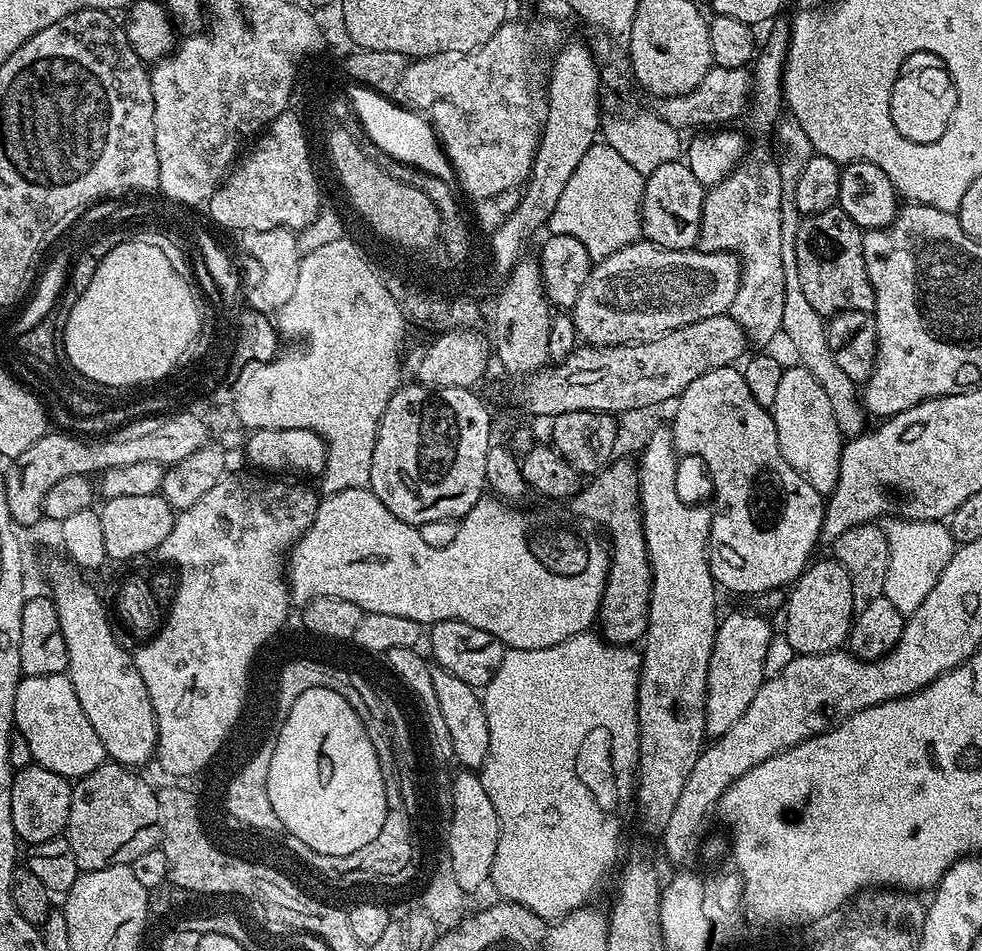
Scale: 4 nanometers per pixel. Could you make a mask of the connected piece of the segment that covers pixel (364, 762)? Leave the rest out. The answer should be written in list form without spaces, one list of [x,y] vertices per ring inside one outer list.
[[[310,688],[299,694],[277,734],[269,768],[270,806],[285,830],[319,854],[353,854],[374,842],[386,822],[390,788],[384,780],[386,768],[379,764],[378,754],[374,754],[373,733],[359,720],[353,706],[340,694],[334,694],[334,690]]]

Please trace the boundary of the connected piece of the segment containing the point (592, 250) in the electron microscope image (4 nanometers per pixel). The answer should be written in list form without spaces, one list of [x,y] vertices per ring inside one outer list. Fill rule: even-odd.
[[[597,142],[575,166],[570,181],[552,207],[548,226],[553,235],[578,239],[592,259],[601,260],[635,243],[640,231],[640,210],[645,175],[608,144]]]

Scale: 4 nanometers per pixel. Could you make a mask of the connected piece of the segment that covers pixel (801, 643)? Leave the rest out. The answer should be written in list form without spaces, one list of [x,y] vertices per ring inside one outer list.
[[[835,558],[827,559],[817,559],[809,563],[795,584],[791,585],[786,596],[786,607],[782,612],[782,636],[790,642],[793,653],[801,656],[826,654],[843,649],[848,632],[852,629],[854,594],[850,586],[850,574],[846,574],[846,570]]]

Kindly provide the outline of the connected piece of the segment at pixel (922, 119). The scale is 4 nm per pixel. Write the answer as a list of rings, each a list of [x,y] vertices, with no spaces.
[[[915,52],[907,56],[890,90],[890,118],[894,130],[910,142],[938,142],[938,138],[946,134],[955,109],[956,87],[942,58],[929,52]]]

